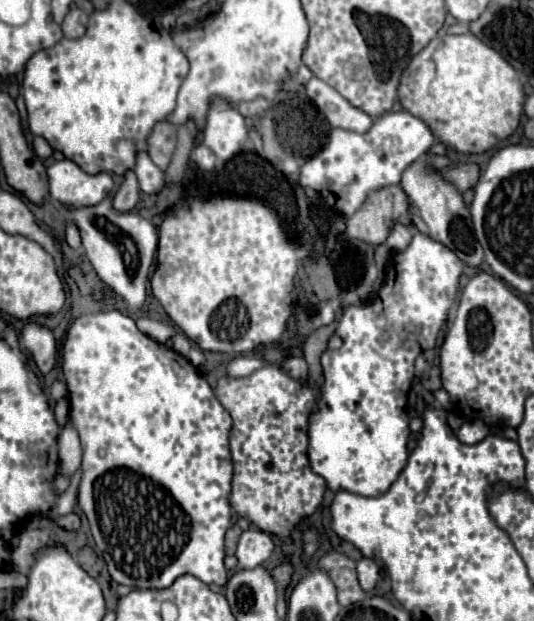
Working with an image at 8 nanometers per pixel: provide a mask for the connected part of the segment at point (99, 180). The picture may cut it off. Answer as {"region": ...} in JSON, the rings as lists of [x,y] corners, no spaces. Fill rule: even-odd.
{"region":[[[70,159],[56,161],[48,167],[48,185],[52,199],[72,209],[102,203],[114,189],[112,175],[88,175]]]}

